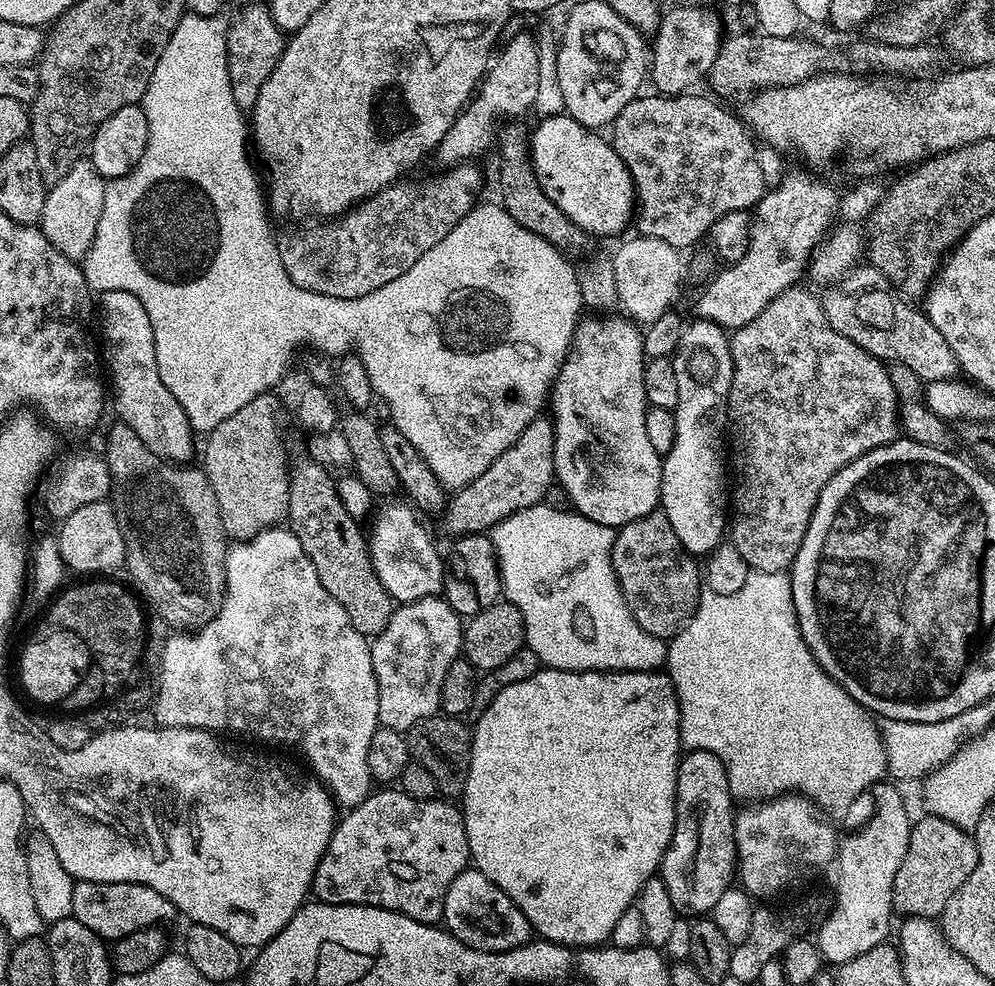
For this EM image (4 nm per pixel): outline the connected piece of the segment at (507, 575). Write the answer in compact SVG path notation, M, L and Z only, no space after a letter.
M548 502L535 504L521 512L510 514L502 522L498 522L491 529L490 539L496 551L496 561L500 564L500 587L505 601L514 606L522 614L524 623L524 643L540 659L541 665L546 668L557 668L567 672L654 672L665 667L668 658L668 646L665 641L658 639L654 634L646 634L638 622L634 622L634 614L630 606L626 606L626 598L618 586L618 578L614 574L612 565L612 547L616 541L616 532L610 526L602 526L590 518L580 515L575 510L563 512L560 508L551 508Z

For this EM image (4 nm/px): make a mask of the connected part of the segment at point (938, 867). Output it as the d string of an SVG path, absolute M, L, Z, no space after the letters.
M927 814L921 815L921 820L917 819L912 826L912 833L910 834L910 846L906 850L906 854L902 858L902 866L898 866L898 878L894 878L894 894L892 895L892 902L897 913L902 913L905 917L927 917L939 918L943 916L946 910L946 902L950 902L950 898L958 890L958 886L962 886L962 882L966 882L966 878L970 878L970 874L974 874L974 866L978 866L978 846L975 839L965 829L954 826L954 822L946 822L937 816L930 816Z

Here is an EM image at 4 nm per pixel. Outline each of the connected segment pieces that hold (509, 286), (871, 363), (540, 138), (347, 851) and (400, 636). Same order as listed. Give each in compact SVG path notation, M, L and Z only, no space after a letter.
M185 14L180 20L180 25L172 32L170 42L166 42L166 50L162 50L162 58L158 58L158 66L154 66L154 74L150 74L150 82L148 89L142 101L142 107L146 114L146 122L148 123L148 141L146 142L146 150L142 154L142 158L138 162L138 166L134 166L134 170L130 170L128 176L119 176L116 180L110 180L105 183L104 197L102 198L102 218L98 218L98 230L94 242L90 246L87 255L84 256L82 267L84 277L88 283L88 287L93 293L101 294L106 291L126 291L134 294L135 297L142 302L142 306L146 308L146 313L150 316L150 324L153 327L154 334L154 353L157 354L158 374L161 375L162 382L166 384L167 389L175 398L178 398L179 405L186 412L189 418L190 426L196 434L207 434L214 431L218 426L218 422L226 422L226 418L230 418L230 414L235 414L237 410L242 410L242 406L246 406L246 402L254 402L254 398L258 398L264 392L275 389L276 372L280 372L292 360L292 348L296 348L299 344L309 344L312 348L317 348L317 353L323 354L325 357L340 356L344 358L349 355L348 352L353 348L355 355L362 362L362 366L366 370L366 374L370 378L370 386L373 393L377 397L384 399L384 404L388 407L388 412L392 415L390 424L401 431L406 436L407 441L414 446L415 450L425 459L427 466L434 472L434 477L438 480L445 490L455 490L464 488L470 482L474 482L474 478L478 478L478 474L483 474L485 470L490 470L490 462L494 462L494 458L498 458L498 454L502 454L506 450L510 450L510 446L514 446L514 442L518 442L518 438L526 430L526 426L530 426L530 422L541 415L543 406L549 399L552 383L556 380L556 375L560 372L560 368L564 365L564 360L569 354L572 346L572 336L576 333L576 326L582 319L580 310L585 307L582 294L579 292L579 278L577 269L572 266L571 262L564 258L565 253L561 249L556 248L547 241L546 238L539 237L538 234L531 233L525 226L520 226L501 207L499 203L484 204L477 203L475 208L470 210L470 214L466 214L466 218L462 218L462 222L458 222L458 226L454 226L454 230L450 230L450 234L446 234L446 238L442 238L442 242L437 242L435 246L430 246L430 250L426 250L426 254L422 254L422 258L418 258L418 262L414 262L414 266L410 266L410 270L406 270L406 274L398 274L398 278L394 278L394 282L386 282L386 286L378 286L378 290L374 290L370 294L366 294L362 298L330 298L326 294L314 294L310 290L302 290L298 286L294 286L294 282L290 282L290 274L286 274L286 270L280 264L280 250L277 247L277 237L272 237L272 228L268 225L270 221L270 209L266 203L265 193L262 191L262 182L256 178L256 172L252 169L252 164L248 161L248 147L246 141L246 118L242 113L238 102L234 102L234 90L230 86L230 74L228 73L228 51L226 50L226 38L228 37L227 19L223 20L223 15L215 16L193 16Z
M804 286L787 288L754 322L746 322L746 326L735 329L730 336L732 350L732 381L728 391L728 414L726 432L730 437L730 542L742 554L753 572L788 572L794 558L802 546L802 538L806 538L806 530L810 526L810 518L814 514L814 506L830 478L838 474L850 462L862 458L870 450L880 448L883 444L891 444L898 436L898 399L894 385L888 374L885 361L872 356L862 346L850 342L838 330L830 326L824 313L824 305L819 295L807 292Z
M567 114L546 116L539 123L530 132L531 157L534 174L537 175L547 198L589 237L616 236L627 224L629 227L634 220L636 187L632 184L622 158L618 158L611 143L605 137L603 140L599 131L582 126L573 116Z
M379 790L373 791L365 800L349 808L343 813L342 819L337 823L334 834L330 838L328 848L322 854L322 858L316 864L316 873L312 879L311 895L321 904L365 904L375 908L385 908L391 912L397 912L403 916L414 918L420 924L439 925L444 918L444 907L446 906L447 891L450 890L451 883L454 882L465 869L469 867L470 857L468 855L468 839L466 838L466 826L464 825L464 813L455 803L444 798L435 800L415 800L399 790Z
M427 596L393 611L386 630L371 641L374 678L378 682L378 718L383 727L407 733L418 722L440 712L442 678L461 655L463 643L462 618L440 596Z

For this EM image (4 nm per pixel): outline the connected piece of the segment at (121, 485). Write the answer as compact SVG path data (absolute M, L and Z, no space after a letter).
M116 422L108 432L106 459L112 479L110 503L118 530L124 535L124 564L136 583L135 591L149 609L152 607L166 623L176 627L173 629L192 630L213 620L224 601L224 564L228 560L230 540L224 534L222 518L218 514L218 498L214 498L214 490L203 467L174 464L151 453L134 430L123 422Z

